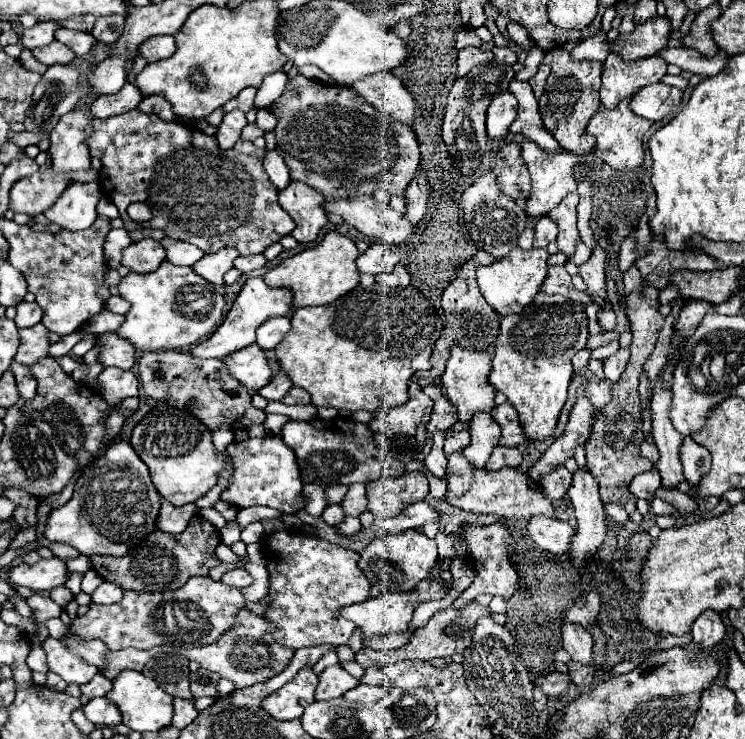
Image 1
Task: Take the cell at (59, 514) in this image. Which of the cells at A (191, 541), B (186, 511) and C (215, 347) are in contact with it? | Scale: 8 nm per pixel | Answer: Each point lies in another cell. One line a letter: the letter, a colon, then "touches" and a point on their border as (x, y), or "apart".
A: touches (127, 551)
B: touches (158, 513)
C: apart

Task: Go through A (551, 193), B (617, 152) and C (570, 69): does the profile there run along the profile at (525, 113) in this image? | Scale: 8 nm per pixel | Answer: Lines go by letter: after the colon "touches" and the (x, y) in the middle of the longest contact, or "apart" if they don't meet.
A: touches (540, 146)
B: apart
C: touches (546, 128)

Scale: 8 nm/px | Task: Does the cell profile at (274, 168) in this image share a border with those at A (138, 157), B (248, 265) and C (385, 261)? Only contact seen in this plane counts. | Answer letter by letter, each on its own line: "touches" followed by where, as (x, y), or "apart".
A: touches (267, 173)
B: apart
C: apart

